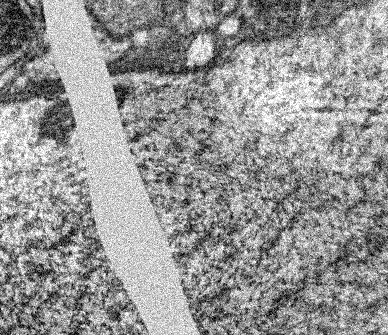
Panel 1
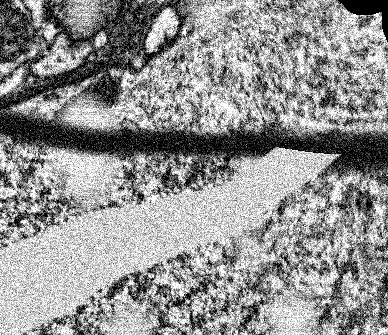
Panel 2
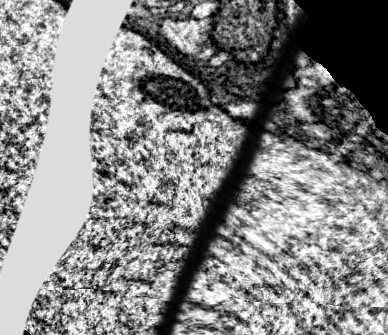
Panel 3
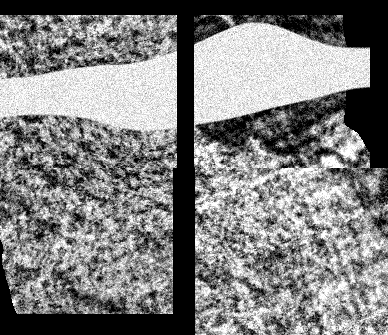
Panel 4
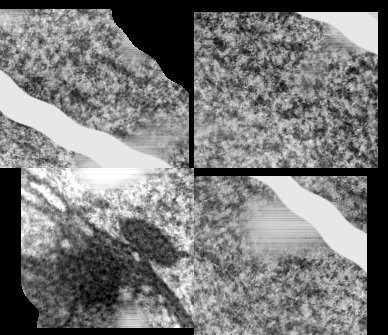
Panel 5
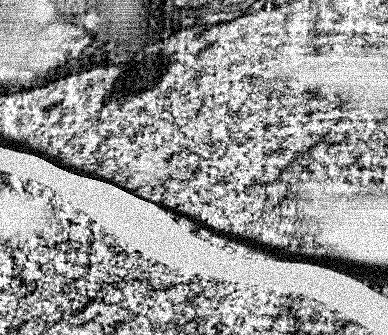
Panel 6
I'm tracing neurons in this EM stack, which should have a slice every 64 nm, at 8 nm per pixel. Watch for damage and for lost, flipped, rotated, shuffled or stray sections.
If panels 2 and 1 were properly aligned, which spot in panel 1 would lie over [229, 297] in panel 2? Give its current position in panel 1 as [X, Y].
[219, 286]

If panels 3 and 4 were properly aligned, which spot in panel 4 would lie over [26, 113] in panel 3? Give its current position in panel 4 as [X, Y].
[95, 48]

